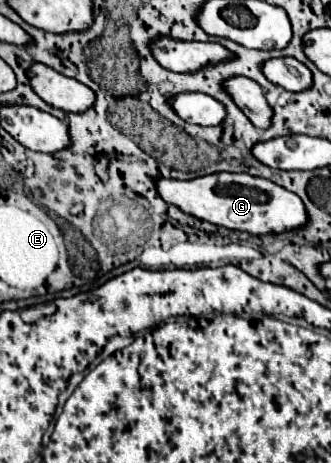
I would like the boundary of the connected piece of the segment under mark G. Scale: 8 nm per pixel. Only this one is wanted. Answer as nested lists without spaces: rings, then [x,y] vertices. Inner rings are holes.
[[[215,173],[191,181],[159,179],[157,191],[163,197],[163,201],[179,207],[187,215],[209,221],[213,225],[221,225],[233,231],[245,231],[259,237],[269,233],[293,231],[305,227],[307,223],[307,209],[295,193],[263,177],[253,177],[249,173]]]

